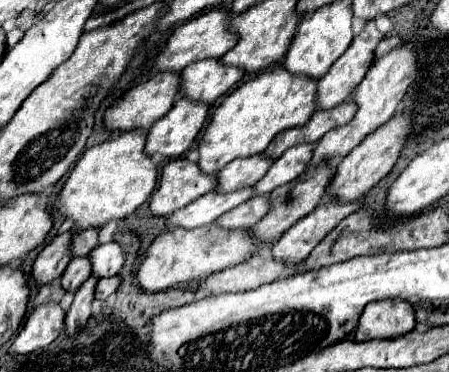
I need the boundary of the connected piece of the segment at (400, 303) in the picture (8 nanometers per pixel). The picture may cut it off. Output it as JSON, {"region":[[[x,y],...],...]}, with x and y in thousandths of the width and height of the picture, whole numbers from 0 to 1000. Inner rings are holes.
{"region":[[[862,801],[853,812],[826,812],[800,860],[791,914],[808,919],[813,909],[880,909],[906,898],[924,882],[924,833],[911,806]],[[849,898],[849,903],[813,903]]]}

